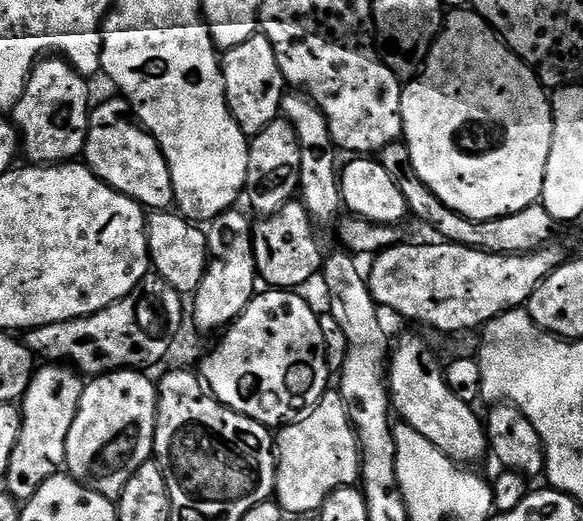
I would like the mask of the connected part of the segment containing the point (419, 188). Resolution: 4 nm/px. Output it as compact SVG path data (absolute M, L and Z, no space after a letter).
M397 142L386 146L378 153L380 165L398 182L398 190L406 198L409 213L417 216L432 232L437 232L441 241L450 244L461 244L467 248L476 248L480 252L497 252L503 256L519 256L521 252L535 252L545 244L553 243L552 236L558 228L558 222L547 210L543 203L531 204L526 210L515 212L502 218L493 220L471 220L446 206L434 193L418 178L418 170L414 170L414 162L410 162L408 145Z

